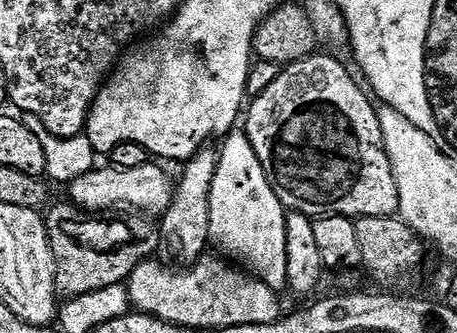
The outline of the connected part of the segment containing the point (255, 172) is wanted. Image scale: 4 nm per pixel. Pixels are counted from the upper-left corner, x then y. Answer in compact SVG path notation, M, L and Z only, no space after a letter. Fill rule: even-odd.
M230 133L221 144L222 146L219 146L219 168L215 168L215 180L211 184L210 243L214 247L218 246L222 250L220 253L230 263L240 264L253 277L260 278L273 290L284 291L289 280L287 276L287 232L279 196L275 196L263 172L263 164L259 164L259 156L255 156L255 148L251 148L249 138L245 133Z

